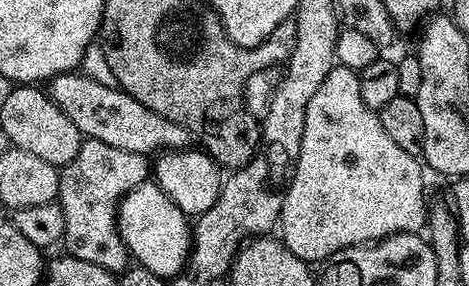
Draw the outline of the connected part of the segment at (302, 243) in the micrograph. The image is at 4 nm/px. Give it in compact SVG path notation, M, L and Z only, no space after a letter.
M334 66L330 69L330 73L326 73L326 81L322 81L322 85L318 85L314 97L310 97L310 105L306 105L306 125L302 125L302 149L298 153L296 172L282 201L282 213L278 224L279 238L286 245L286 249L290 249L290 253L294 253L294 257L304 260L309 265L316 265L319 259L331 260L333 255L347 247L362 247L381 239L387 239L389 235L419 232L426 223L424 175L426 176L426 171L421 160L415 155L406 153L406 149L401 149L399 145L394 145L394 141L390 141L390 137L386 137L386 129L382 129L379 114L371 111L366 105L366 101L362 101L359 74L348 67Z

